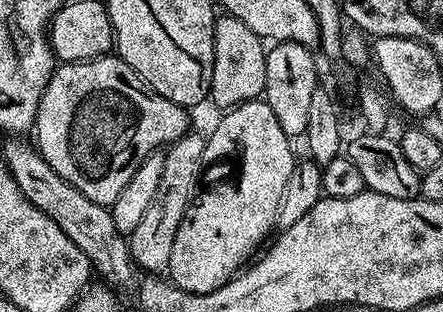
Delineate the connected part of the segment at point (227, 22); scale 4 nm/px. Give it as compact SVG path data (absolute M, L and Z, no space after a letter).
M221 16L213 24L213 71L209 98L220 108L232 108L252 98L258 98L265 89L266 43L238 18Z

